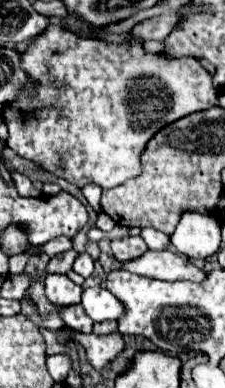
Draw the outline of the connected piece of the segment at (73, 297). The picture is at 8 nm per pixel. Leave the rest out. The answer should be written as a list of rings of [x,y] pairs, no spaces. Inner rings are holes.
[[[48,275],[46,277],[46,299],[54,307],[70,307],[80,303],[82,287],[74,285],[66,275]]]

